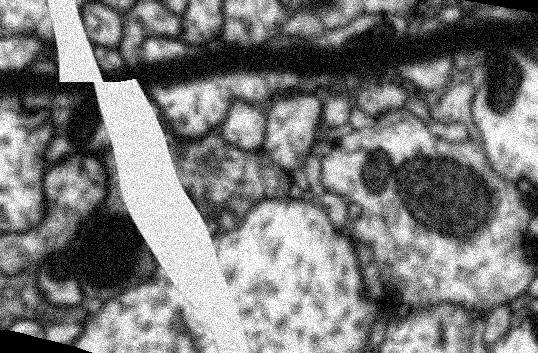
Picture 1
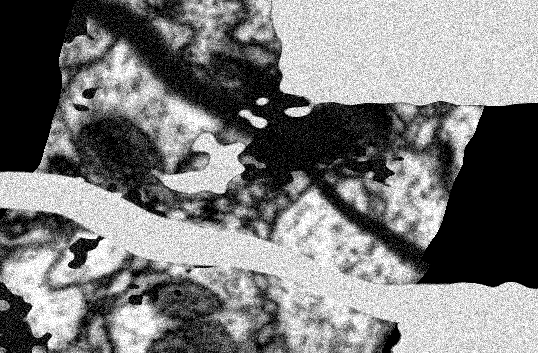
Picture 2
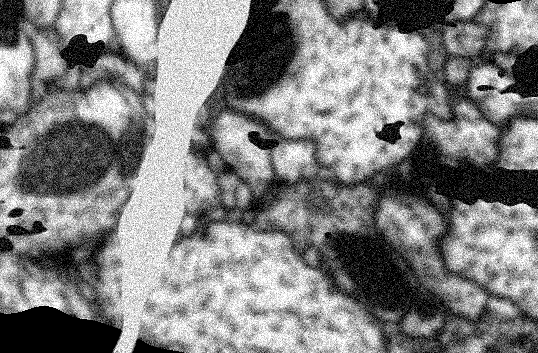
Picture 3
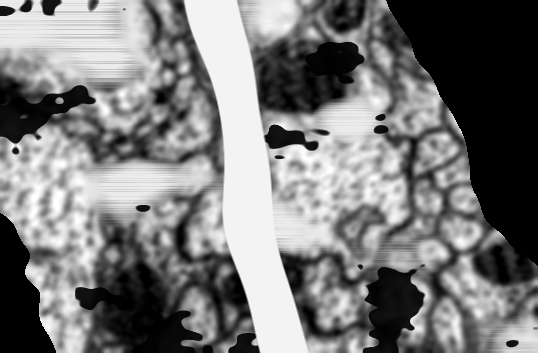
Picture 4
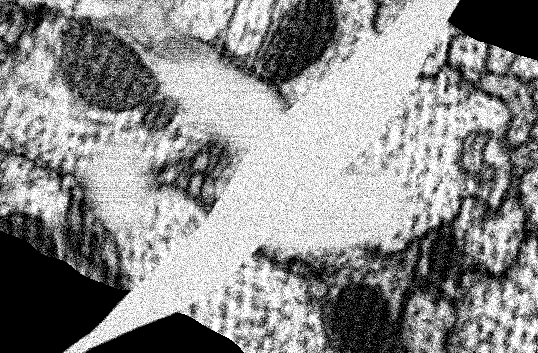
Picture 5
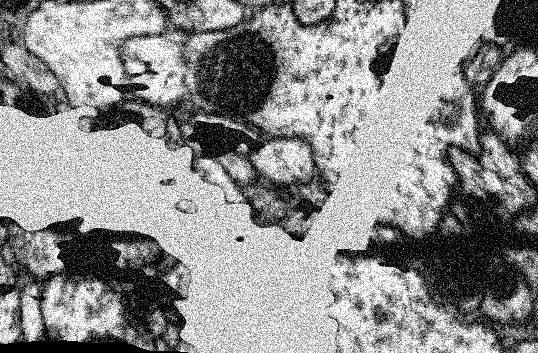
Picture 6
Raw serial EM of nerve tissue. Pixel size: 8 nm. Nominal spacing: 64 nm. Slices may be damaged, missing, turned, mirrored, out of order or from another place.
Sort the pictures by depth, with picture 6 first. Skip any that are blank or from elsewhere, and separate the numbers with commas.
6, 5, 4, 1, 3, 2

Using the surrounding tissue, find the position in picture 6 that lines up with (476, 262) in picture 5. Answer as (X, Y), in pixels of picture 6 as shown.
(510, 201)

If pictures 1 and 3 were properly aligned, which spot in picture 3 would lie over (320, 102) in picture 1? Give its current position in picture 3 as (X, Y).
(219, 115)

